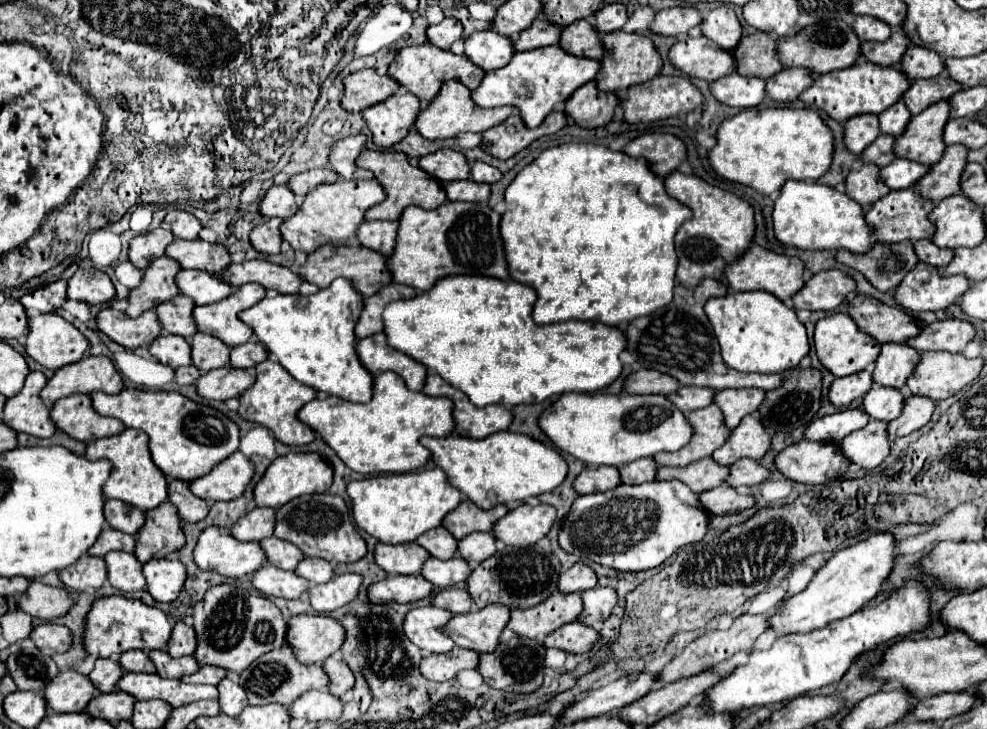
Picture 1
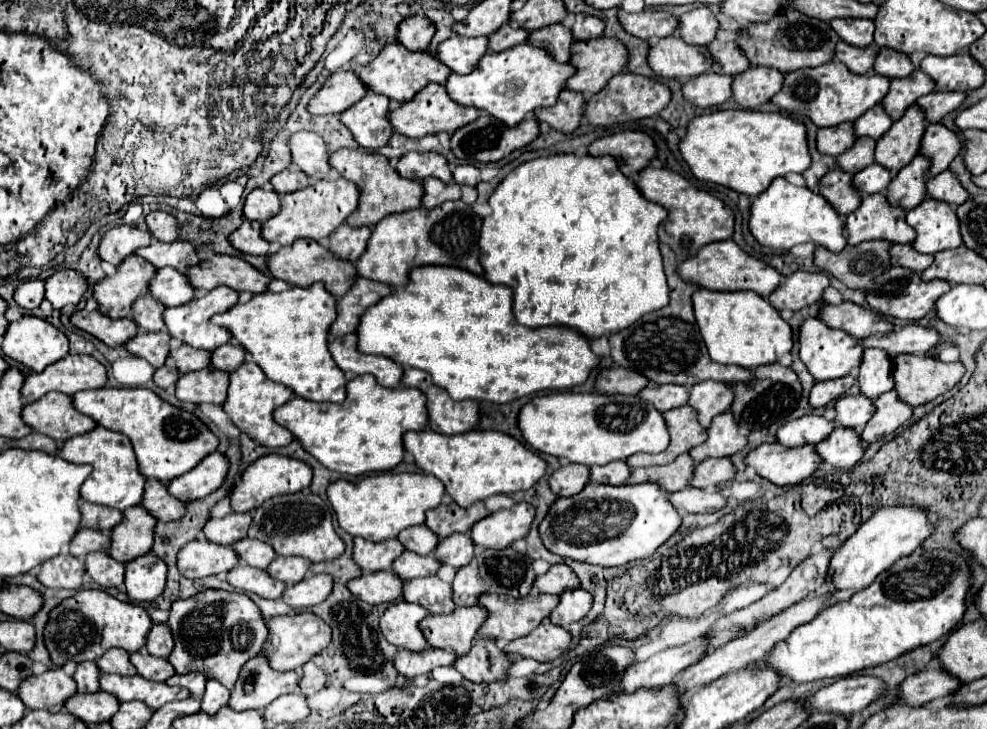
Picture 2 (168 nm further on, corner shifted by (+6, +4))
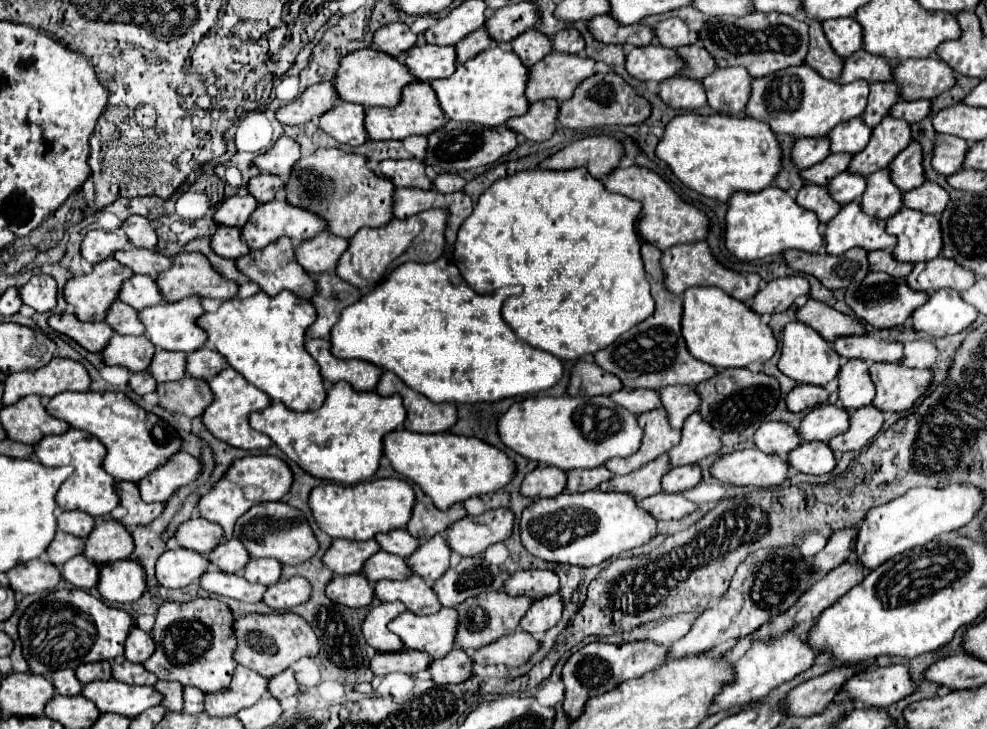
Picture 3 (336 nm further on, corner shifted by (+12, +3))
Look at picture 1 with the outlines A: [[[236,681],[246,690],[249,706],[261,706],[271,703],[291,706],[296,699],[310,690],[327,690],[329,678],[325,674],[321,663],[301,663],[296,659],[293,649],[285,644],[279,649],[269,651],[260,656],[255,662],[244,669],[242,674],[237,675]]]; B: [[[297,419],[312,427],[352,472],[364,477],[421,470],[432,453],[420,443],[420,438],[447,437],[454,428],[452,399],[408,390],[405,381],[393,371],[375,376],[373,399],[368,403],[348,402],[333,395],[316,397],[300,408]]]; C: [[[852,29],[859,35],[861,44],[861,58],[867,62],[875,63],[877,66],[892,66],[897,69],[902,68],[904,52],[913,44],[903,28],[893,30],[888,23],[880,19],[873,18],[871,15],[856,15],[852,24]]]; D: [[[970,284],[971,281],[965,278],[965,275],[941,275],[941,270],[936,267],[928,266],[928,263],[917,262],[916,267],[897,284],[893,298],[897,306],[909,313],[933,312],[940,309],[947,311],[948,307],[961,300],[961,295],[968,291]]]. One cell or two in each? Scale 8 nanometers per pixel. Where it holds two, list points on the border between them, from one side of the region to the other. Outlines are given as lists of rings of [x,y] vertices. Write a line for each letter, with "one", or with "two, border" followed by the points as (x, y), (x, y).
A: one
B: one
C: two, border (893, 30), (884, 40), (862, 41)
D: one

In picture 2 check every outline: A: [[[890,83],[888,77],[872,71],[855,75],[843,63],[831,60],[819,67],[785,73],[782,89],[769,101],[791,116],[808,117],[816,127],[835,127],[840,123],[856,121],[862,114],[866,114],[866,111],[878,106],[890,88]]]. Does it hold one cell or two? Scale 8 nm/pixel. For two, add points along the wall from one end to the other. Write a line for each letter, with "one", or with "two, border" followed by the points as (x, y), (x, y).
A: one

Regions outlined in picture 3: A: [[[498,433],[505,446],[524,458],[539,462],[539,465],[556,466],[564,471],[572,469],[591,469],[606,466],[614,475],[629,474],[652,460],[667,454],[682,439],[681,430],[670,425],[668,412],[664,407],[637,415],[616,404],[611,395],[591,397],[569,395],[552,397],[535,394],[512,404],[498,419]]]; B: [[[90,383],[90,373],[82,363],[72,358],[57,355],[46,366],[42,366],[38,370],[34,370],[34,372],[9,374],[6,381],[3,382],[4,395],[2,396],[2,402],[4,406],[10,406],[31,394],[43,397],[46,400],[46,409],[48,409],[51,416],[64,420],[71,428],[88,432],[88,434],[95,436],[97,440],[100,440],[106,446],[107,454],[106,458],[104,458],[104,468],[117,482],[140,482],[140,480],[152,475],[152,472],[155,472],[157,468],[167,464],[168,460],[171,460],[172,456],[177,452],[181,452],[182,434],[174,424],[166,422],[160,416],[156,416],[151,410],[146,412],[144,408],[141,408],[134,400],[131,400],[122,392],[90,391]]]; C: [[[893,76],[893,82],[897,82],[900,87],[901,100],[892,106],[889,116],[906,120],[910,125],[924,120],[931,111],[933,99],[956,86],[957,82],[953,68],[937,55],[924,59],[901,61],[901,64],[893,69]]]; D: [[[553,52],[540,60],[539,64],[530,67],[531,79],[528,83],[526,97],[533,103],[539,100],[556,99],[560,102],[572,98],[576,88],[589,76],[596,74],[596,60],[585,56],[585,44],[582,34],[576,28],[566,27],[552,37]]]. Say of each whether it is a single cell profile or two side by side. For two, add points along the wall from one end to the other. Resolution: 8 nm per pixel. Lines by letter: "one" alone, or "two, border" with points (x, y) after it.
A: two, border (638, 415), (639, 425), (643, 429), (639, 449), (630, 455), (611, 457), (603, 465)
B: two, border (89, 391), (61, 391), (46, 400)
C: two, border (901, 100), (927, 98), (931, 101)
D: two, border (553, 50), (568, 53), (583, 54)

